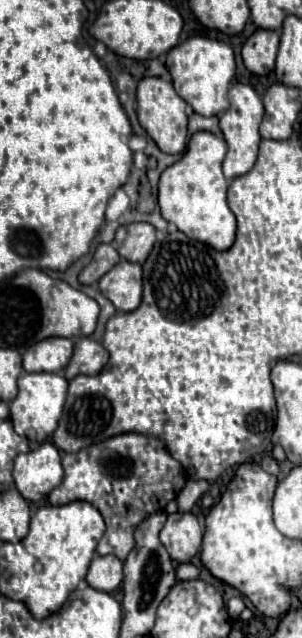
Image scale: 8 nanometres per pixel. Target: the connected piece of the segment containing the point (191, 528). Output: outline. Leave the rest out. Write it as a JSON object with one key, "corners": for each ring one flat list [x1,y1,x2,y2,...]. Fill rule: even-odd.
{"corners":[[169,514,163,530,161,530,161,544,167,548,173,562,191,562,191,558,201,548,201,526,195,514]]}

